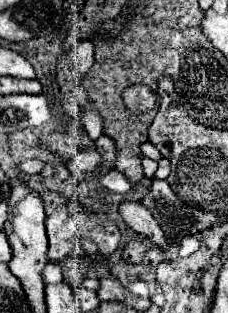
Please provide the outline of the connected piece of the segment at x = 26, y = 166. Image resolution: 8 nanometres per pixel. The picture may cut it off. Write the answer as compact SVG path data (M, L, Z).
M33 159L33 161L21 161L21 163L17 165L17 169L19 169L21 173L25 173L25 175L35 175L35 173L41 171L41 167L43 167L43 161L39 161L39 159Z

